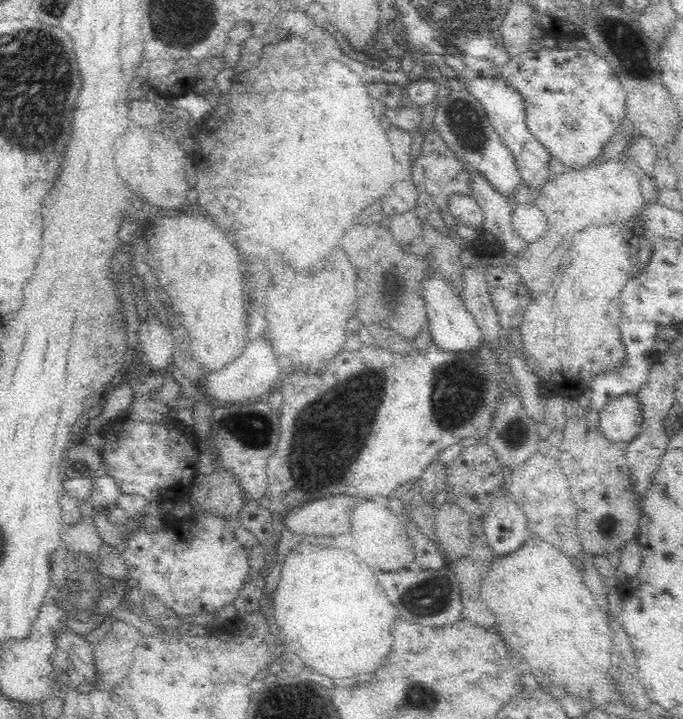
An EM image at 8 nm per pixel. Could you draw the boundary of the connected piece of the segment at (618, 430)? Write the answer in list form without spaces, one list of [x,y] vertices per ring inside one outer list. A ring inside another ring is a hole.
[[[624,394],[612,398],[600,412],[599,430],[608,441],[626,445],[634,440],[642,428],[642,405],[638,396]]]

